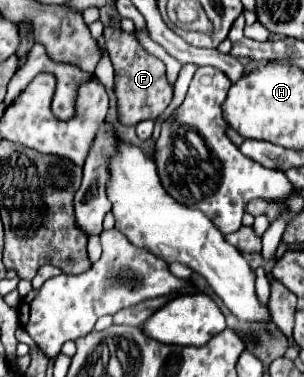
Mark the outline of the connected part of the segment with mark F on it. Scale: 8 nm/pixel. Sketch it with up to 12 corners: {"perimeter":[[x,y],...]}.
{"perimeter":[[105,27],[119,121],[157,119],[173,99],[165,63]]}

